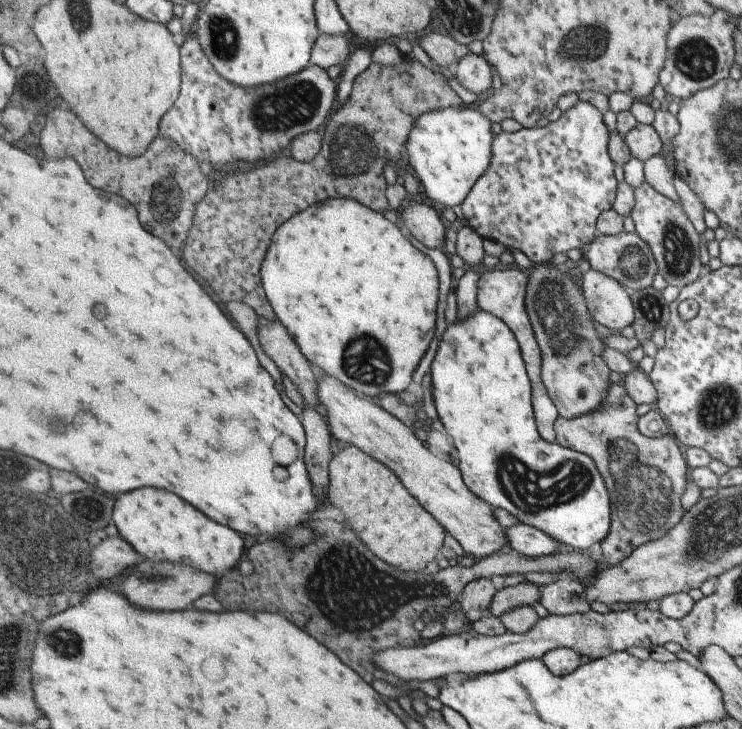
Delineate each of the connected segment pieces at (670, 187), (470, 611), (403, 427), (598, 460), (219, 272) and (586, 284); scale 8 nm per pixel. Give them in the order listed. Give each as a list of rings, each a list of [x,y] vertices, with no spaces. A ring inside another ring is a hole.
[[[664,146],[657,156],[649,158],[647,162],[643,163],[644,181],[649,182],[657,192],[665,194],[667,198],[675,200],[677,204],[682,204],[673,184],[673,178],[676,174],[667,166],[667,162],[663,156],[663,150]]]
[[[484,577],[471,582],[464,589],[459,602],[461,603],[461,610],[472,624],[491,616],[491,602],[498,592],[496,586],[496,579]]]
[[[316,370],[316,382],[317,397],[327,410],[325,418],[333,438],[360,447],[366,454],[391,467],[401,476],[405,486],[409,486],[408,490],[416,496],[421,506],[440,522],[445,531],[457,538],[467,556],[479,561],[493,557],[503,546],[509,546],[507,528],[499,524],[494,507],[469,491],[457,463],[439,460],[415,436],[411,427],[385,411],[378,401],[358,395],[323,370]]]
[[[612,384],[606,406],[596,412],[575,419],[560,417],[556,423],[556,442],[567,449],[588,455],[604,476],[612,498],[612,530],[602,543],[603,559],[613,567],[624,562],[642,545],[670,534],[684,517],[681,498],[685,493],[685,456],[679,441],[670,432],[665,437],[647,438],[639,430],[637,404],[624,384]]]
[[[415,59],[391,66],[372,63],[370,68],[355,78],[347,105],[332,115],[325,128],[324,146],[313,161],[299,161],[292,156],[281,156],[254,170],[227,174],[216,188],[211,185],[208,196],[196,206],[194,226],[183,247],[187,268],[197,272],[199,277],[207,282],[212,294],[221,301],[242,301],[251,306],[257,315],[272,321],[278,320],[264,290],[263,275],[260,274],[277,230],[312,205],[338,197],[355,200],[384,215],[389,210],[387,180],[383,176],[383,167],[390,164],[386,156],[396,160],[405,152],[408,135],[418,117],[429,111],[461,106],[464,106],[463,100],[451,88],[450,80],[439,72],[429,70]]]
[[[590,268],[582,279],[582,290],[594,320],[619,333],[636,322],[636,306],[631,292],[616,279]]]

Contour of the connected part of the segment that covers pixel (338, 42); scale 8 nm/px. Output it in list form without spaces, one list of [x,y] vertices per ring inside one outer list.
[[[321,33],[312,51],[312,65],[323,69],[331,68],[334,64],[344,67],[352,54],[349,48],[351,46],[345,36]]]

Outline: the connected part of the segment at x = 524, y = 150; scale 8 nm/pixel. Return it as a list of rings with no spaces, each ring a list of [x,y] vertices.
[[[577,102],[573,108],[566,112],[560,112],[560,116],[551,120],[543,128],[528,127],[521,130],[507,134],[507,132],[500,132],[494,136],[492,143],[492,162],[489,166],[488,172],[473,186],[472,193],[463,202],[462,211],[465,220],[469,226],[473,228],[483,239],[498,241],[506,247],[513,247],[521,250],[528,259],[533,263],[545,263],[551,261],[555,254],[569,252],[569,250],[579,249],[581,246],[591,244],[601,236],[597,229],[597,222],[601,214],[610,210],[615,206],[619,182],[615,178],[615,163],[612,160],[610,152],[611,132],[604,122],[604,115],[587,102]]]

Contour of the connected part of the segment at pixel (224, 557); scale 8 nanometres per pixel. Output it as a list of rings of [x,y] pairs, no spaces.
[[[143,488],[117,498],[113,516],[118,534],[145,558],[155,562],[190,565],[218,577],[240,564],[245,550],[241,534],[229,526],[213,522],[177,494],[159,488]]]

